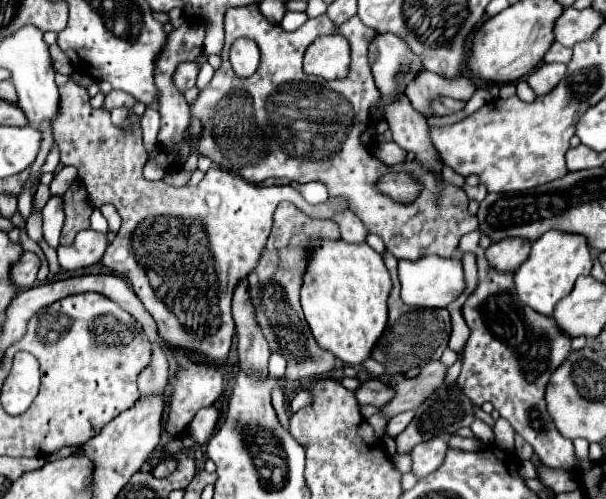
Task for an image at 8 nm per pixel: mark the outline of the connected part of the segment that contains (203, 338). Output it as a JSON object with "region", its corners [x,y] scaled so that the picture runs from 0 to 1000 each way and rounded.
{"region":[[[119,158],[99,174],[96,230],[86,238],[86,263],[89,283],[99,295],[102,327],[129,339],[129,355],[135,355],[139,375],[145,375],[155,411],[165,415],[172,407],[185,407],[201,435],[201,459],[191,471],[191,487],[178,495],[168,527],[191,551],[215,559],[221,587],[241,611],[241,623],[257,639],[264,675],[277,699],[314,703],[347,727],[366,727],[376,715],[386,675],[386,643],[380,627],[386,571],[426,527],[459,407],[479,403],[492,411],[495,423],[521,439],[548,439],[554,427],[574,419],[571,399],[564,395],[545,395],[538,407],[512,411],[479,371],[426,375],[363,335],[347,335],[340,355],[320,375],[284,375],[271,363],[244,363],[236,353],[244,307],[234,291],[231,246],[218,246],[218,259],[188,255],[182,242],[182,222],[172,214],[152,214],[145,182],[125,170]]]}

